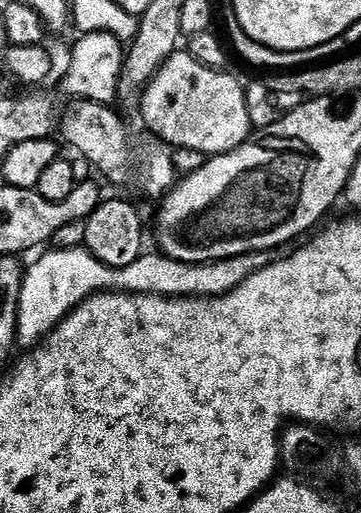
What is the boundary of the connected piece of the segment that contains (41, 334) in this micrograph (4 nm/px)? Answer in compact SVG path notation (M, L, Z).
M84 246L50 250L24 272L16 333L16 342L23 349L38 345L76 306L95 293L118 291L173 297L219 297L235 290L250 274L271 261L267 253L246 253L207 262L177 261L161 253L145 253L127 267L113 268L102 263Z

